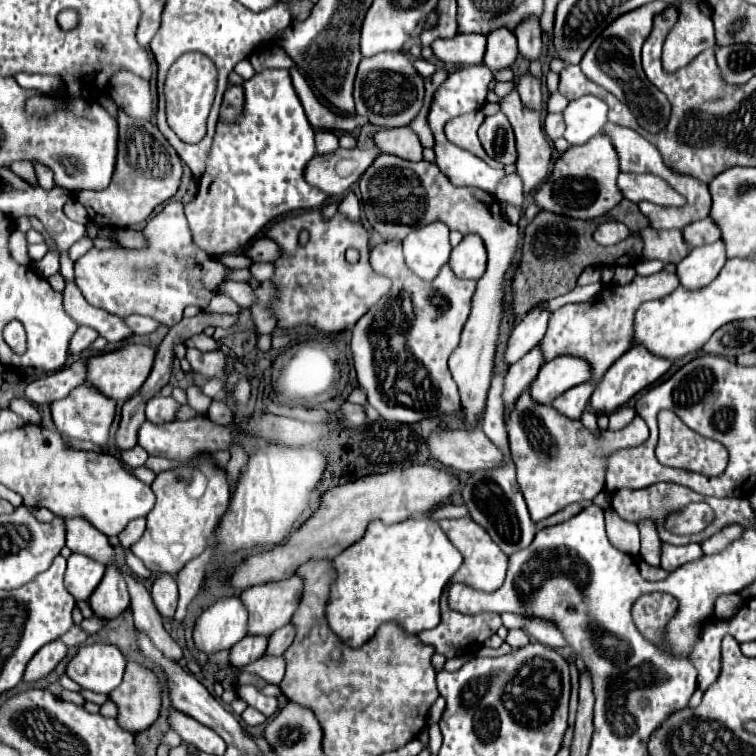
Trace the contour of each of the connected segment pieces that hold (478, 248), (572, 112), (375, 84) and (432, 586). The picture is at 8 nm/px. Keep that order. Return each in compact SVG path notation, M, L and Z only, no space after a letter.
M474 234L462 238L462 242L452 248L450 254L450 268L458 278L464 280L478 280L486 270L486 250L482 240Z
M582 96L566 106L564 122L566 122L564 138L570 144L586 144L606 126L608 106L596 96Z
M382 52L374 58L362 58L354 84L356 114L366 116L370 124L380 128L408 126L420 112L424 102L424 78L416 72L412 60L404 52Z
M418 516L392 526L374 520L370 522L364 538L360 538L356 544L352 544L334 558L334 568L338 572L338 578L332 584L330 592L328 624L342 642L354 648L368 642L378 630L378 626L390 620L402 624L410 634L434 628L440 624L440 594L460 566L462 566L462 554L454 548L454 544L442 532L436 520L430 520L428 516Z

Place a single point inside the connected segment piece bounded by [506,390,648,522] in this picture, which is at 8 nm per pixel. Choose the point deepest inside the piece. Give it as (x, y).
(559, 461)

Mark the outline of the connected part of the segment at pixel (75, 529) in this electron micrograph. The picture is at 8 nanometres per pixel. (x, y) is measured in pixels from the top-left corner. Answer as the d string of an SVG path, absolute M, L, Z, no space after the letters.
M82 518L66 520L66 546L72 552L88 554L90 558L108 564L116 564L114 548L108 544L108 538L90 526L90 522Z

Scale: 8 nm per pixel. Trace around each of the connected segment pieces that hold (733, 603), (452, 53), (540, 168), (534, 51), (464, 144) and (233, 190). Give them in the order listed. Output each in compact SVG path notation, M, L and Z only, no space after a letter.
M728 594L728 596L722 596L718 598L716 602L716 608L714 608L714 616L716 618L732 618L736 614L736 610L744 604L744 598L740 594Z
M456 34L452 40L436 40L432 50L438 60L454 66L482 64L486 52L486 38L482 34Z
M510 92L508 96L504 96L500 100L502 112L506 114L506 118L510 120L514 134L516 134L516 150L518 150L518 160L516 160L516 174L522 178L524 184L524 196L534 194L538 190L538 186L546 180L546 176L550 174L550 160L552 160L552 146L546 140L546 134L542 130L542 122L540 122L540 114L530 114L530 110L526 110L518 98L518 92Z
M534 18L534 22L526 22L522 30L514 30L518 38L518 50L526 60L540 60L542 54L542 38L540 38L540 24Z
M478 110L478 114L466 114L462 118L454 118L450 122L450 128L448 128L448 138L456 146L460 146L460 148L476 154L478 158L486 160L488 166L504 168L500 162L488 160L488 156L486 156L486 152L484 152L484 148L482 148L482 144L478 140L478 128L480 128L482 122L484 122L484 114L480 110Z
M262 70L254 74L244 82L242 114L234 122L218 122L206 170L198 182L198 192L186 204L186 218L196 244L200 248L206 248L212 256L236 254L244 250L250 240L278 216L300 208L322 206L328 196L316 186L310 186L304 178L304 170L314 156L314 128L310 126L302 104L298 102L288 70Z

